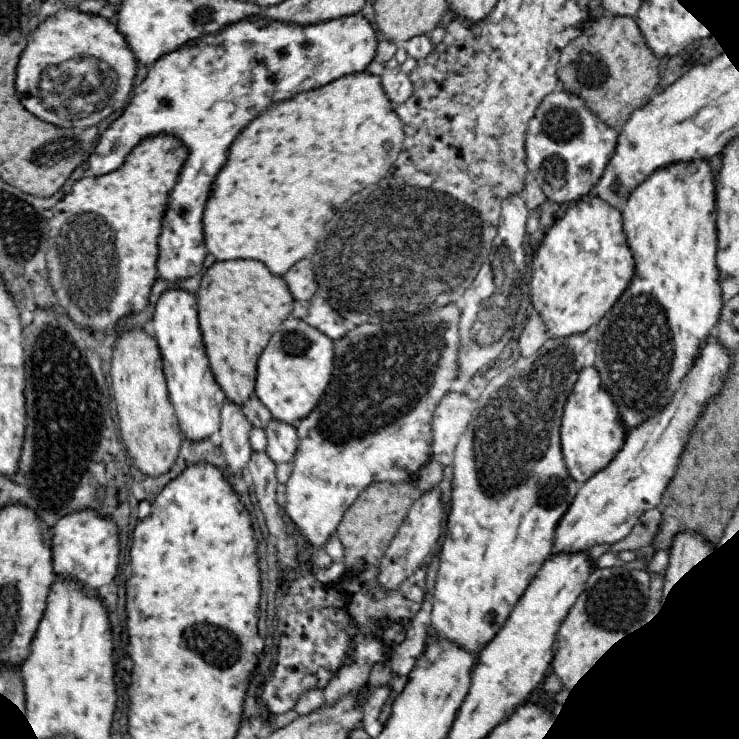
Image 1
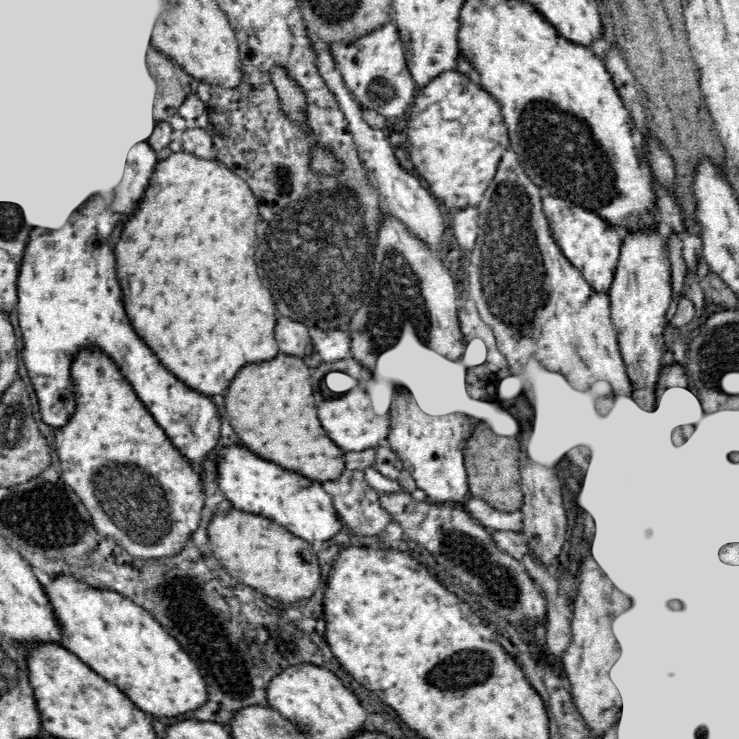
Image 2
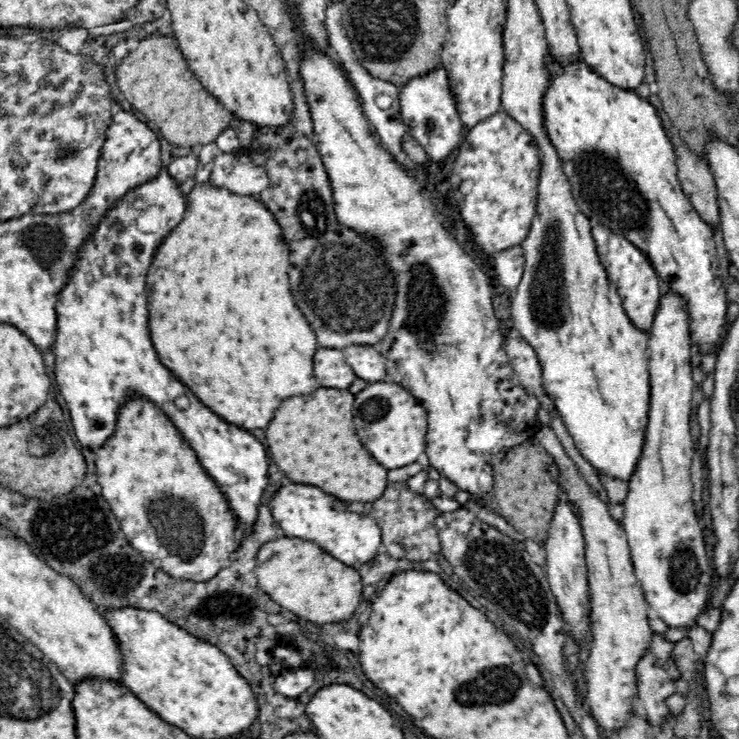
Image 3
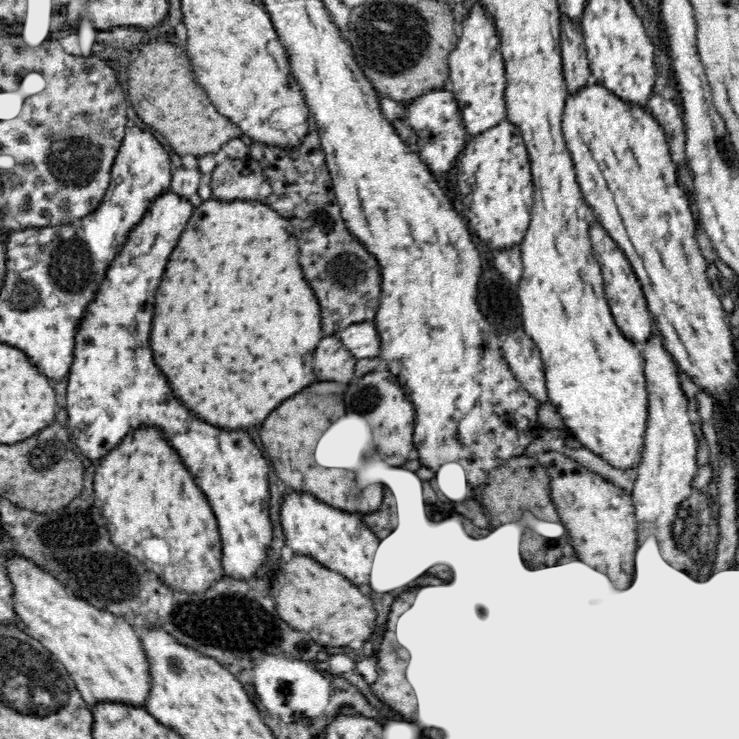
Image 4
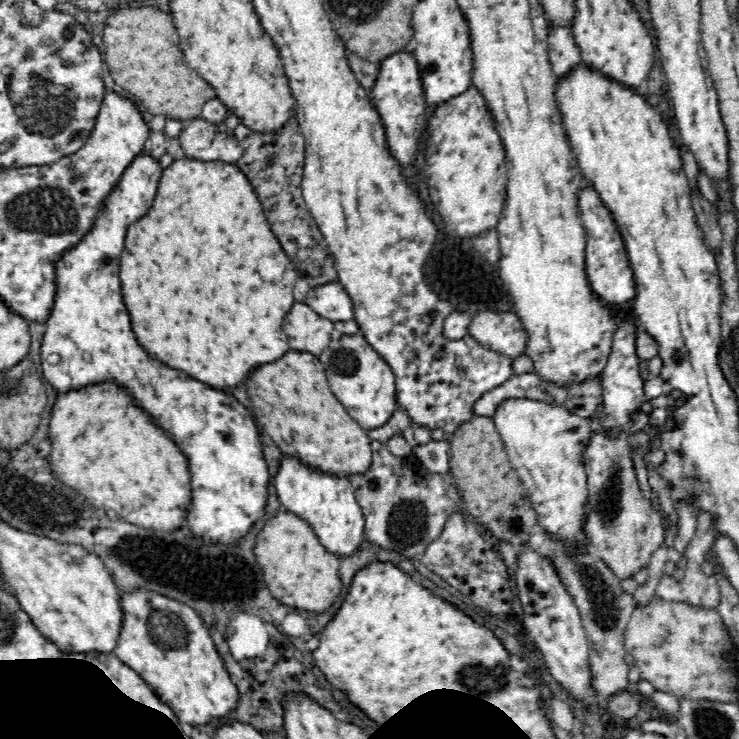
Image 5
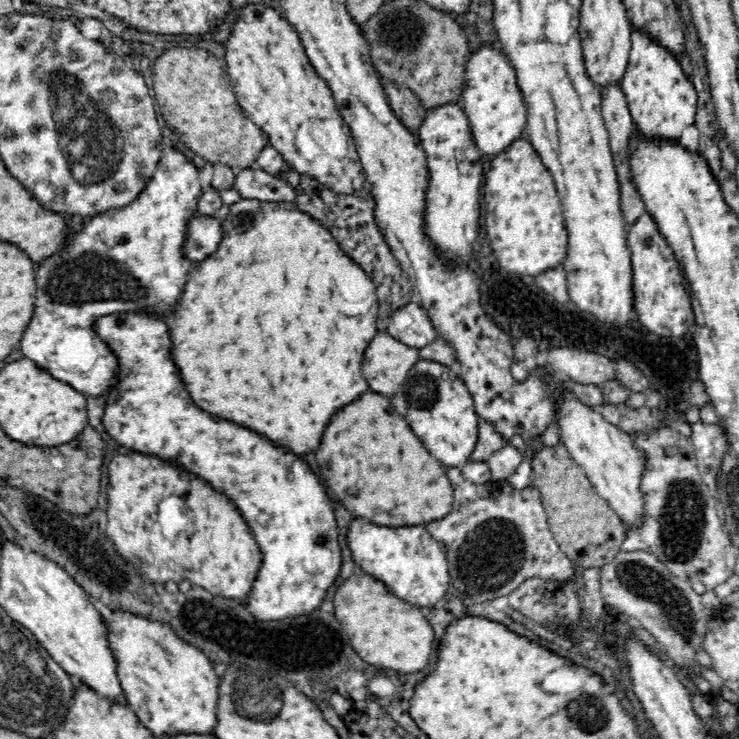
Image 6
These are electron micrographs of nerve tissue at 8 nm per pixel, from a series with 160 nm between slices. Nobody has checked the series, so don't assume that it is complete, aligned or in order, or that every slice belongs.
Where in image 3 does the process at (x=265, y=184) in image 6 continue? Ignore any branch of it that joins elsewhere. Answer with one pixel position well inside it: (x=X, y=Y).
(x=235, y=170)

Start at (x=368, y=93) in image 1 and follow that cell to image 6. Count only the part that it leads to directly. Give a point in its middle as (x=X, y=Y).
(x=273, y=335)

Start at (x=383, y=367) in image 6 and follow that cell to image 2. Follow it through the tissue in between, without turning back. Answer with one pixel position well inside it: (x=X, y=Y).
(x=293, y=339)

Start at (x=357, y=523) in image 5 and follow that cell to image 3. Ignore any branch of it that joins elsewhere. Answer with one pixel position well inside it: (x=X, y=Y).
(x=305, y=512)

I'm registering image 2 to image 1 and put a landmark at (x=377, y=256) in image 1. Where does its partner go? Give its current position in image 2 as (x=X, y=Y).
(x=317, y=270)

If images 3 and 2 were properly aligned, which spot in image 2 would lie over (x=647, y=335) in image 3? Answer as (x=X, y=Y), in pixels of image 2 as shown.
(x=609, y=309)

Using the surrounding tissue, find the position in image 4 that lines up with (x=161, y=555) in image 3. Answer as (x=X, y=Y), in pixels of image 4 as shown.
(x=160, y=556)

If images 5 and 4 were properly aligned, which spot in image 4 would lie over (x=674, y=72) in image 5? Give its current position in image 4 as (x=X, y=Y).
(x=677, y=108)

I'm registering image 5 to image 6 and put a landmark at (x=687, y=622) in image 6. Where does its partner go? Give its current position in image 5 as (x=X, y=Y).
(x=603, y=603)

